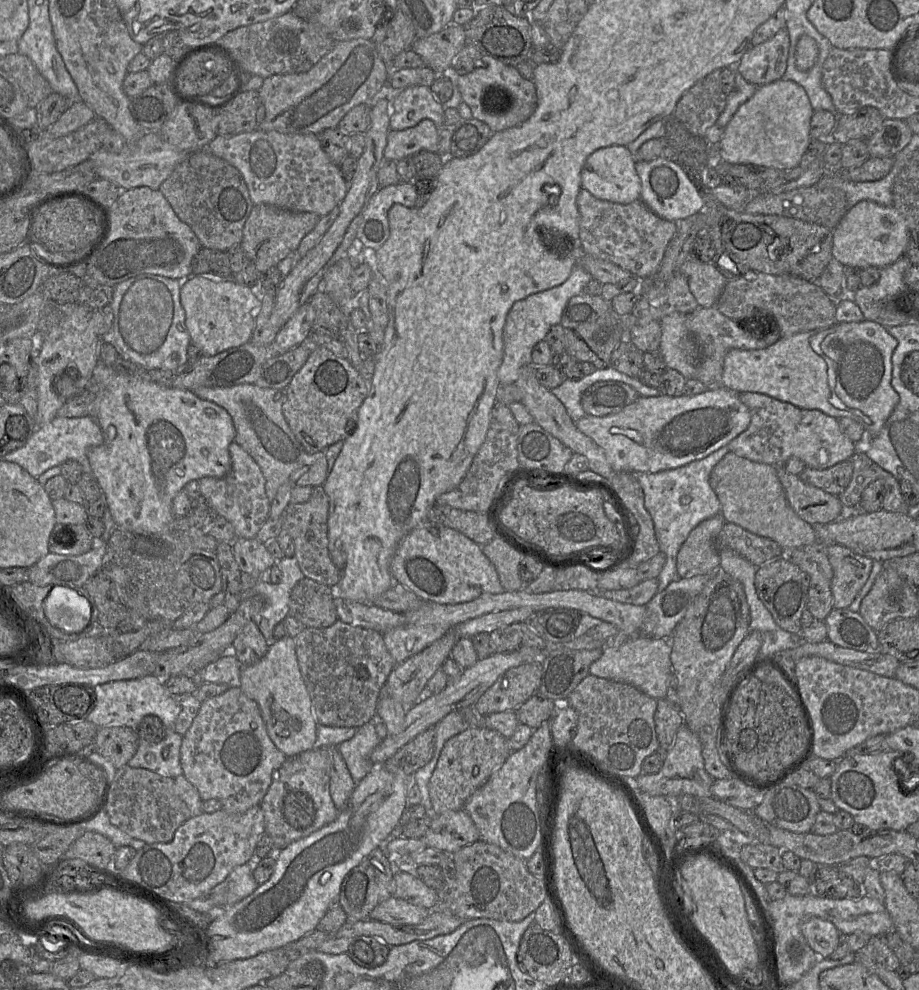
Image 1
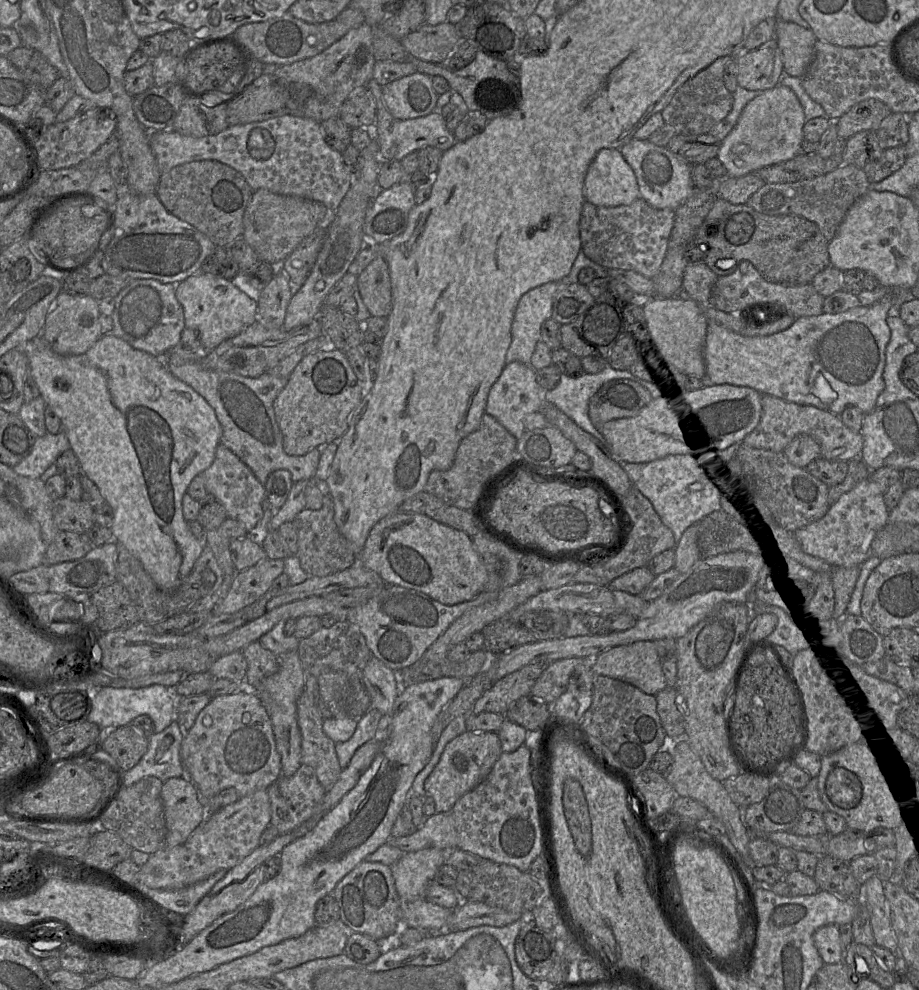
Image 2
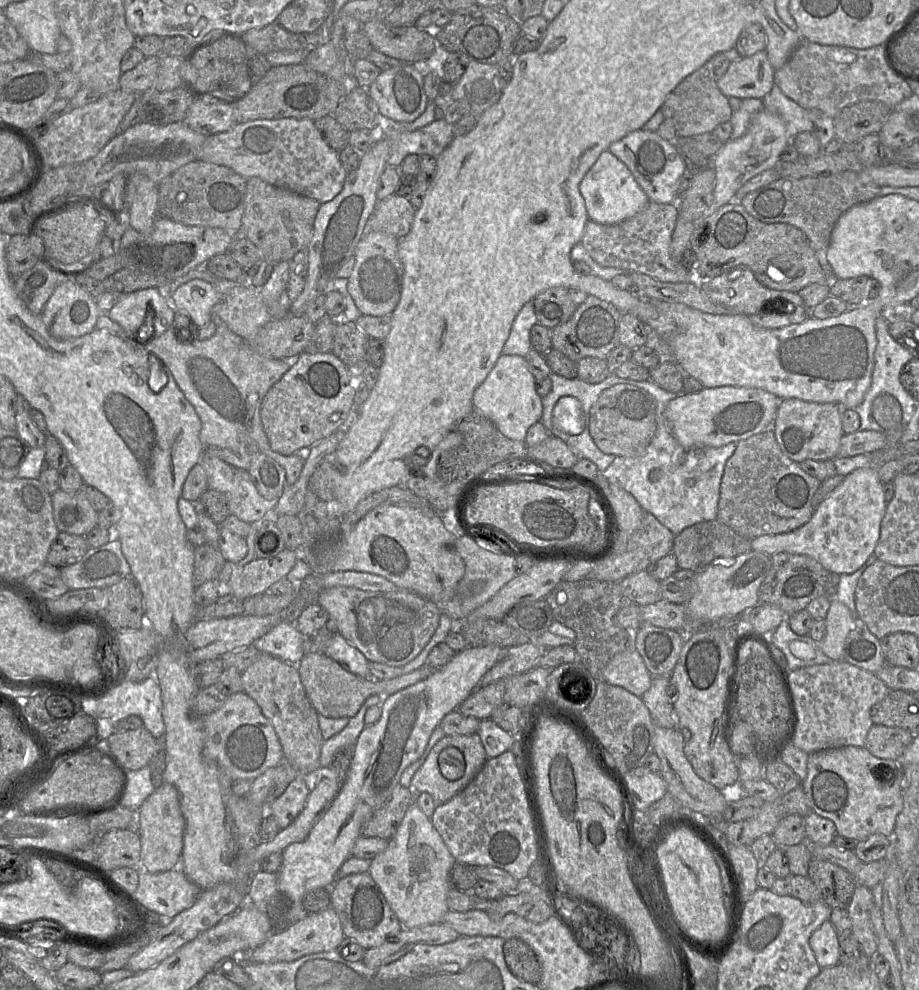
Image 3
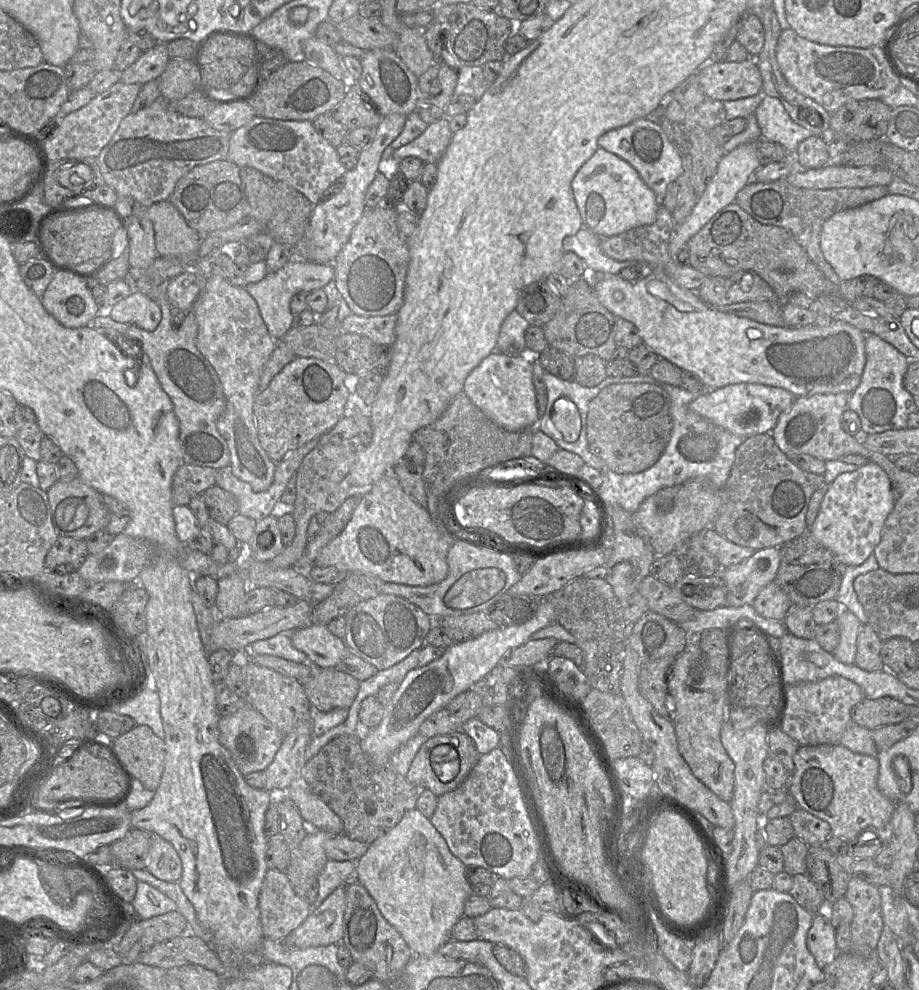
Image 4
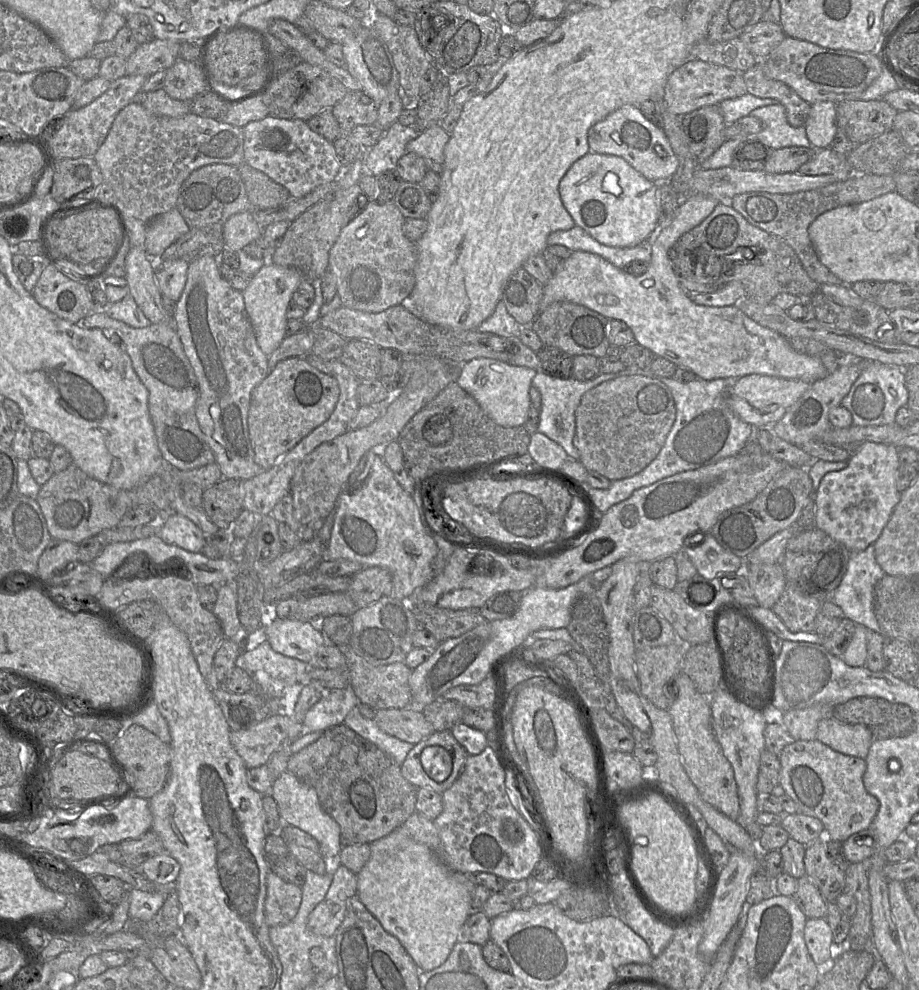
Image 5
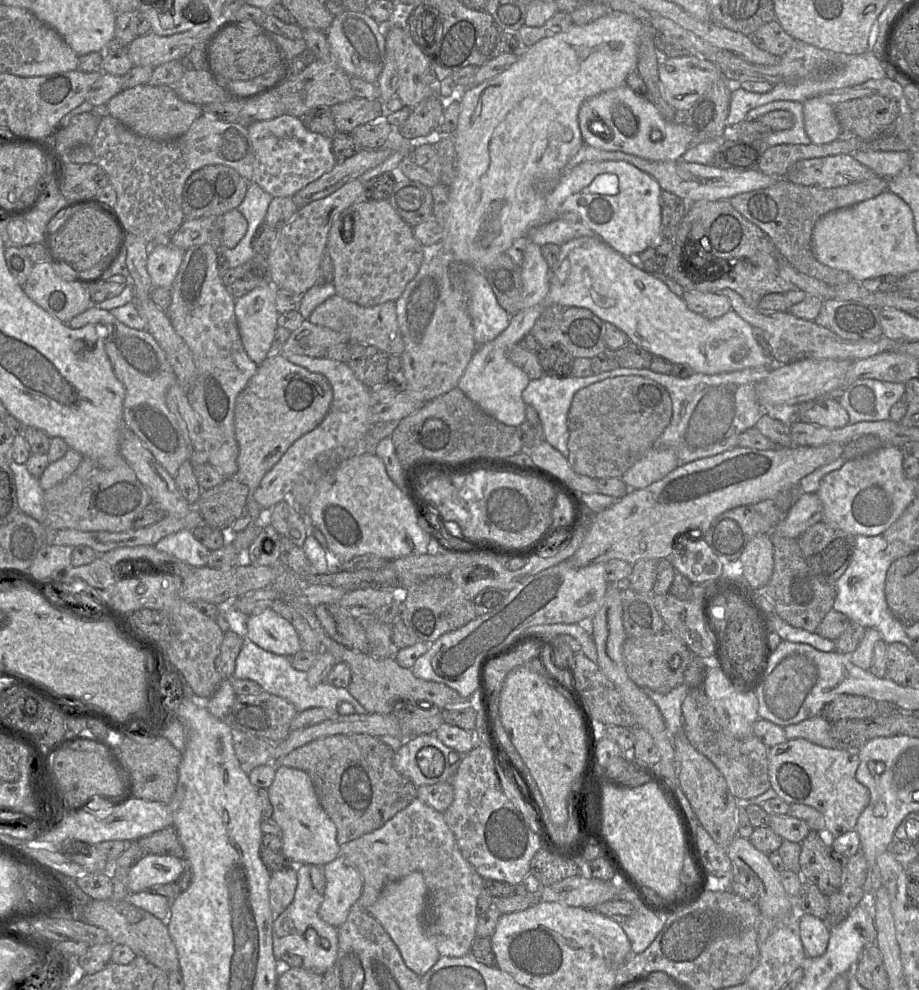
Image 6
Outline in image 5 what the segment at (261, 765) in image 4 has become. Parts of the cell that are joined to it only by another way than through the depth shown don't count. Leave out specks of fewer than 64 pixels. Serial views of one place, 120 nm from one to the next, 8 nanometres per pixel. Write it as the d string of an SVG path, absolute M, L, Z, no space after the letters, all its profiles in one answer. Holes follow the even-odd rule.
M278 713L245 729L230 731L230 742L250 768L265 765L281 745L288 744L304 733L304 722L297 722L285 713Z

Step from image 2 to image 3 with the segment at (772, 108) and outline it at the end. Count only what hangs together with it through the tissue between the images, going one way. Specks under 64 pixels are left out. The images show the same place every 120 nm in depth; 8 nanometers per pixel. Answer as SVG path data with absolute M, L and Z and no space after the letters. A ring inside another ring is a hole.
M767 110L757 113L742 137L725 142L711 158L711 167L715 171L715 187L714 199L707 215L735 200L737 191L751 178L765 170L778 167L780 154L789 142L785 123L778 115Z

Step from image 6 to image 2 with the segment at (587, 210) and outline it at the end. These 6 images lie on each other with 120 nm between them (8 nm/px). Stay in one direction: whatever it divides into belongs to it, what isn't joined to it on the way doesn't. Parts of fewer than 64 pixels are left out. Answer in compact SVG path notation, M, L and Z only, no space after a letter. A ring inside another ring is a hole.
M616 148L601 149L592 160L584 181L587 201L596 206L629 205L641 197L632 167Z

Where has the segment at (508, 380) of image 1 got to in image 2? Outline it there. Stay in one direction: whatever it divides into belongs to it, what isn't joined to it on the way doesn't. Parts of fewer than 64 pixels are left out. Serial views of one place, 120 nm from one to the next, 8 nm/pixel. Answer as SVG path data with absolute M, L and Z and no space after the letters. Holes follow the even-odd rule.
M580 250L571 268L570 273L559 281L549 282L526 292L519 300L511 326L512 340L506 353L506 364L513 361L519 361L526 365L530 364L531 357L534 353L536 344L541 340L541 326L551 319L553 300L558 291L564 289L570 284L578 282L578 274L583 268L592 268L597 278L609 279L609 269L605 268L590 258L588 258L583 250Z

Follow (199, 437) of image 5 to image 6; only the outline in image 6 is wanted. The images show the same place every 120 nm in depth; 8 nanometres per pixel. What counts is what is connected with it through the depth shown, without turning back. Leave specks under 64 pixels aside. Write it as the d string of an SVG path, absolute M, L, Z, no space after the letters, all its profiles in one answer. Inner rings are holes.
M95 306L89 307L83 313L72 318L67 324L73 329L82 328L87 324L102 324L108 329L108 335L104 342L105 351L116 377L123 383L126 390L123 401L124 427L131 430L152 453L157 462L172 477L175 477L180 465L190 460L192 451L186 431L180 427L176 416L168 409L166 404L166 394L169 388L177 383L177 379L163 349L147 330L130 328L117 320L109 311Z

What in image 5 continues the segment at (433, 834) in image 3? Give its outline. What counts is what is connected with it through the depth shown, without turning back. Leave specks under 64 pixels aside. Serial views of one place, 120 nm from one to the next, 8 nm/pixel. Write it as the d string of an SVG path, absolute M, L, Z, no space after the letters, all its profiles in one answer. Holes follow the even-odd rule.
M402 826L370 843L370 857L357 875L357 895L382 927L396 937L419 971L441 966L461 939L461 929L472 910L473 877L450 869L426 845L414 841Z

